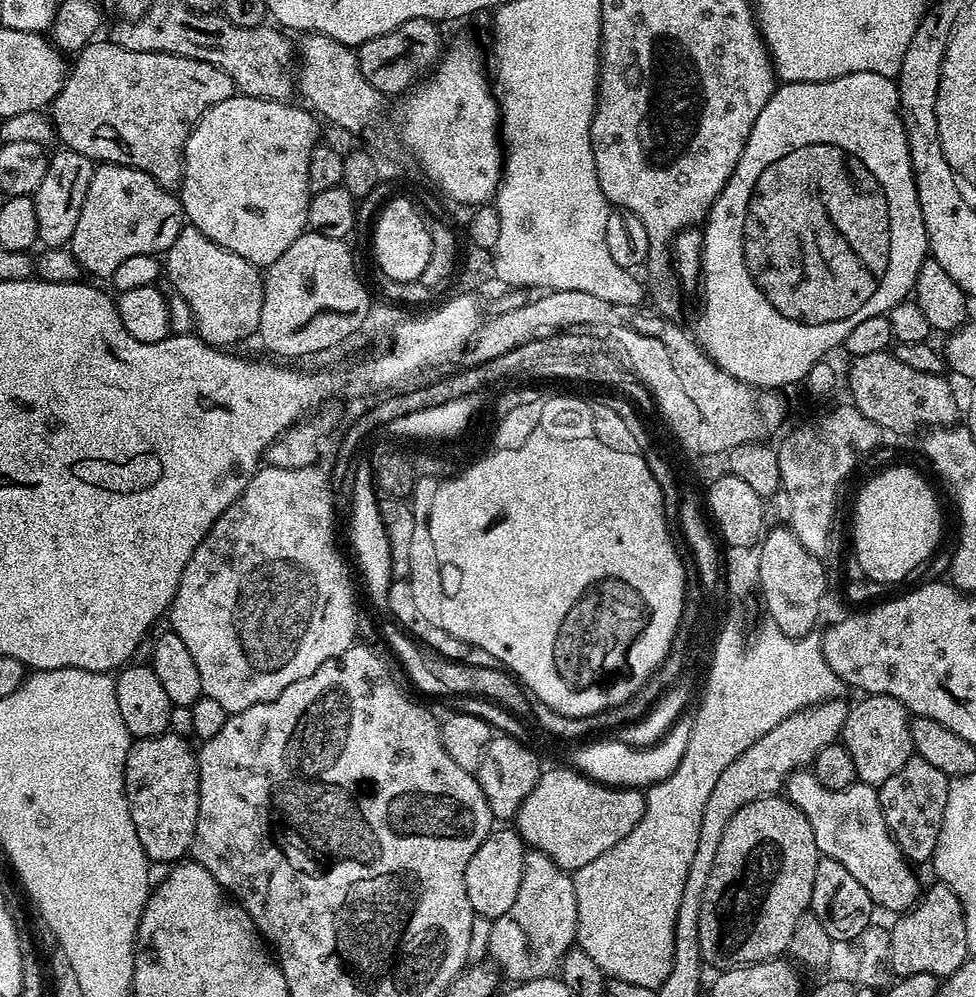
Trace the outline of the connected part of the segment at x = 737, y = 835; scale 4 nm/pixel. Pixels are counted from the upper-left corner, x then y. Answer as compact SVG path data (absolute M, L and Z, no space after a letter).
M783 795L764 796L760 800L750 802L730 818L726 830L722 830L722 838L718 842L718 854L714 857L714 866L710 869L710 879L706 882L706 894L702 894L701 914L698 918L698 938L700 952L705 965L715 965L720 970L743 968L745 964L760 964L764 960L783 957L789 951L791 936L798 923L798 918L809 911L814 890L814 870L818 870L818 862L822 859L818 846L814 842L814 830L810 830L810 822L806 822L806 814L798 810Z

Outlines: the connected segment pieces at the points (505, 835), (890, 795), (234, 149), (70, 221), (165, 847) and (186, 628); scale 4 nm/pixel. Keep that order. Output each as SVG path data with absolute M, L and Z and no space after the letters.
M500 826L489 832L482 846L474 850L474 858L470 858L466 866L466 898L470 898L475 915L494 921L510 910L518 895L518 882L522 880L525 851L526 845L519 833L508 826Z
M913 754L894 778L886 778L886 782L878 785L882 818L886 818L890 834L909 862L931 861L946 814L949 779L938 766L930 766L930 762Z
M234 94L218 102L192 127L184 147L184 177L178 195L187 223L192 224L210 242L246 258L246 262L267 266L278 262L282 253L308 228L310 193L306 166L318 143L317 117L307 107L283 100L263 100Z
M61 147L60 152L52 152L48 158L46 178L42 178L42 186L32 196L34 202L34 214L38 214L39 243L48 248L58 248L67 245L74 234L74 226L78 226L78 214L82 214L82 202L86 202L86 190L90 186L94 162L74 150Z
M165 734L163 736L146 736L137 739L132 745L132 749L128 752L126 758L126 770L124 771L124 793L128 799L130 806L130 818L134 818L134 830L138 830L138 842L142 842L142 850L147 854L149 861L158 861L168 864L180 862L189 855L192 839L194 838L194 830L198 822L198 798L200 797L200 779L198 778L198 770L196 769L197 753L194 748L188 745L189 741L182 736L173 736Z
M261 466L256 469L254 478L250 478L244 493L212 523L212 528L194 550L190 562L186 562L186 570L182 570L182 578L172 599L172 607L166 613L166 620L172 623L169 624L171 631L176 632L178 638L182 638L182 642L186 642L186 647L190 649L190 655L198 665L198 678L202 678L204 695L214 698L214 702L218 702L222 710L231 714L246 710L255 704L270 702L278 698L278 694L282 694L286 686L294 686L294 682L302 682L302 678L310 678L310 674L314 674L318 666L338 658L347 648L357 643L356 592L352 589L352 576L348 573L348 564L344 561L339 546L336 545L336 519L338 513L336 507L332 505L330 476L325 469L323 472L320 466L310 468Z

